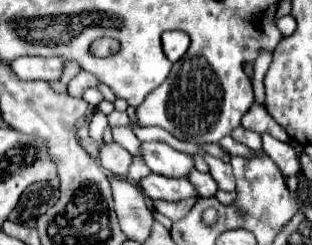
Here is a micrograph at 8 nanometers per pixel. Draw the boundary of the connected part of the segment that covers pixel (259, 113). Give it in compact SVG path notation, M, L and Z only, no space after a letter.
M253 105L241 119L241 125L245 129L251 129L255 133L263 133L263 131L269 131L275 139L283 141L283 143L289 143L291 139L287 137L287 133L273 121L273 117L267 113L267 109L263 105Z

